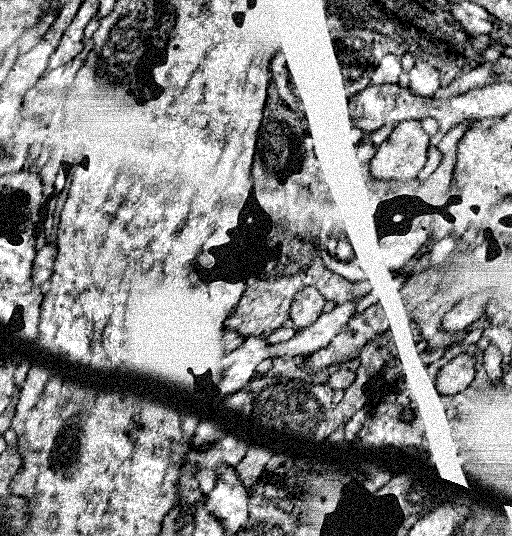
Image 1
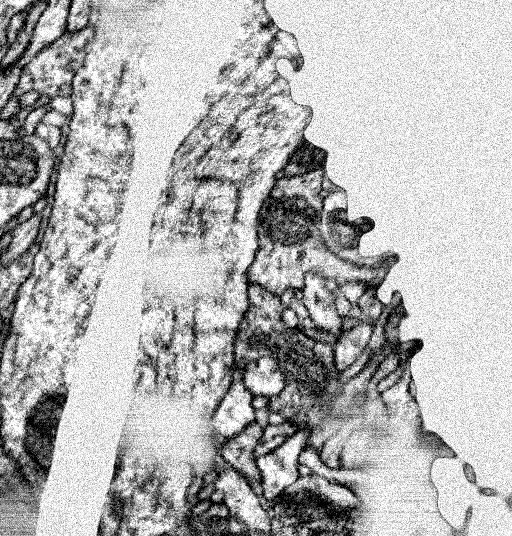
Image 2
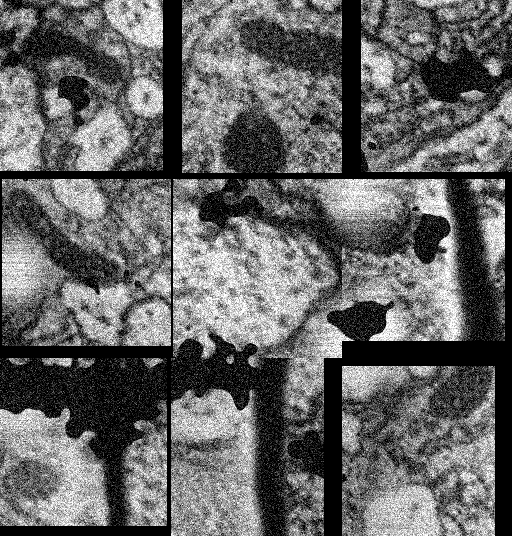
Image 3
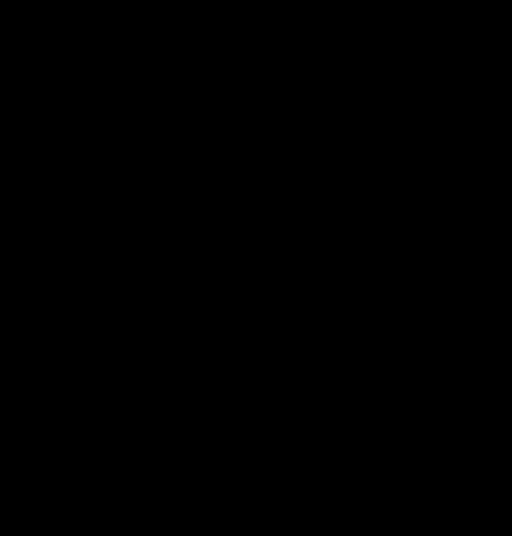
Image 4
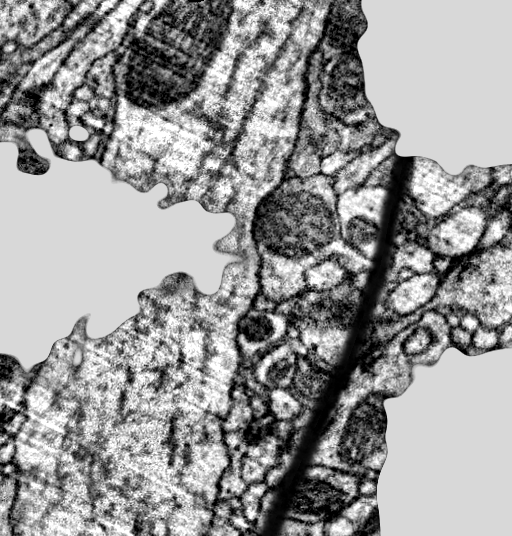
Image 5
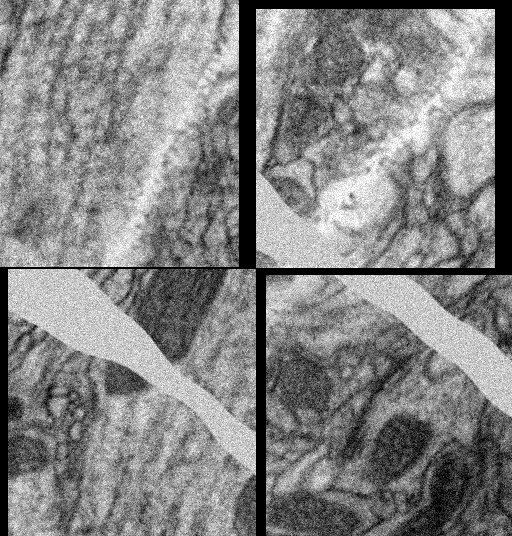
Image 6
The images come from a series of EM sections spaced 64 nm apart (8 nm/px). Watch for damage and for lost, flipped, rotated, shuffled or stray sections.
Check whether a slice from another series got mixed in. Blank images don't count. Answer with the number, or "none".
3

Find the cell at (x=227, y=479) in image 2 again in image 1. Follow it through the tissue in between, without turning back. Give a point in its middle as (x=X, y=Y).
(x=228, y=501)

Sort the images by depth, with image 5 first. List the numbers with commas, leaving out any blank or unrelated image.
5, 6, 1, 2

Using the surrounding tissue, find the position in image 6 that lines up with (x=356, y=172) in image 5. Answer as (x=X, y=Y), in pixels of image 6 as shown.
(x=333, y=158)

